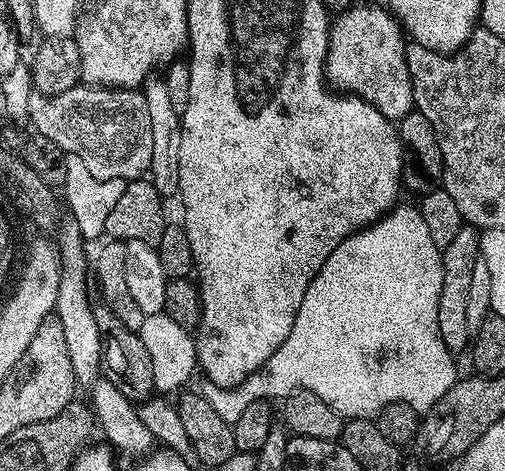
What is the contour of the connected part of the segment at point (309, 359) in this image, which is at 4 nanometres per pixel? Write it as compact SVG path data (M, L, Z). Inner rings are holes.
M396 205L386 215L376 219L371 226L364 227L362 231L356 231L354 235L341 241L341 245L337 245L337 249L333 249L333 253L329 253L325 265L321 265L321 269L317 269L317 277L313 277L313 281L309 281L309 289L305 289L305 297L301 300L301 309L297 309L293 329L289 329L289 337L285 337L285 341L281 341L281 349L277 349L277 353L273 353L273 357L269 357L269 361L265 361L263 367L254 371L249 378L241 381L235 387L219 387L216 383L208 382L207 388L202 388L201 394L204 399L209 401L209 405L217 413L217 417L221 417L229 424L235 424L241 413L245 412L253 402L261 402L265 397L271 401L274 401L273 399L279 401L294 394L297 390L317 393L317 397L321 397L321 401L325 401L325 405L332 407L338 415L342 415L344 420L371 419L378 416L381 408L390 403L404 403L417 412L426 413L431 410L433 405L437 405L437 401L441 401L441 397L445 397L445 393L449 393L449 389L457 381L454 361L456 358L448 350L445 341L441 341L441 333L437 329L437 301L441 297L442 284L443 252L440 247L433 245L433 236L429 234L429 229L425 226L425 217L421 217L418 206Z

